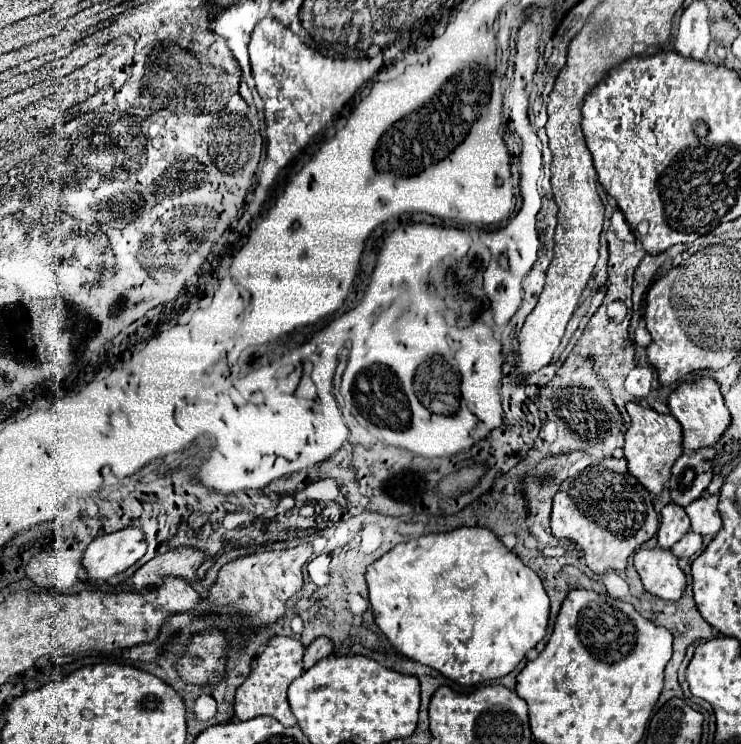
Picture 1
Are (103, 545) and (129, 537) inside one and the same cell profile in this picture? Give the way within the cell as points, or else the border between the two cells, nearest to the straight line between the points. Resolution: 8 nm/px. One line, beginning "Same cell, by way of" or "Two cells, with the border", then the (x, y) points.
Same cell, by way of (116, 537)

